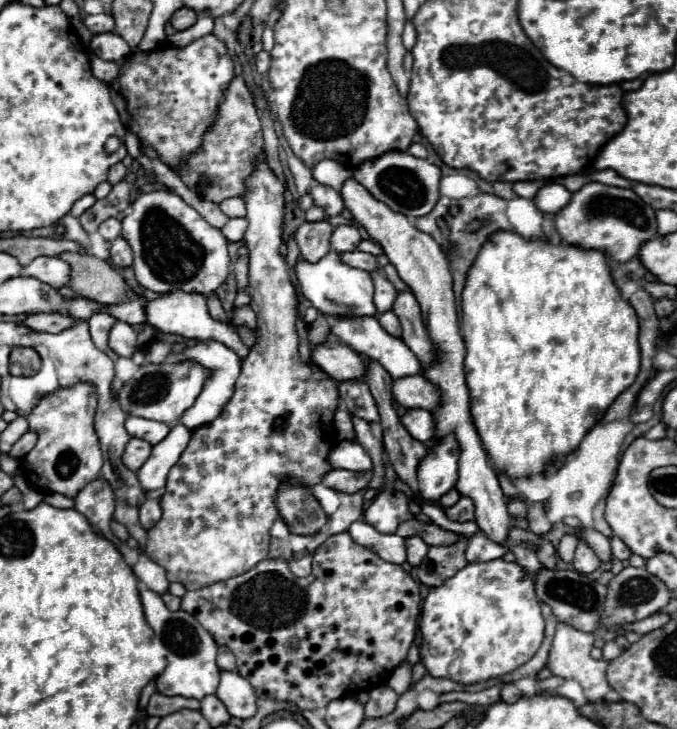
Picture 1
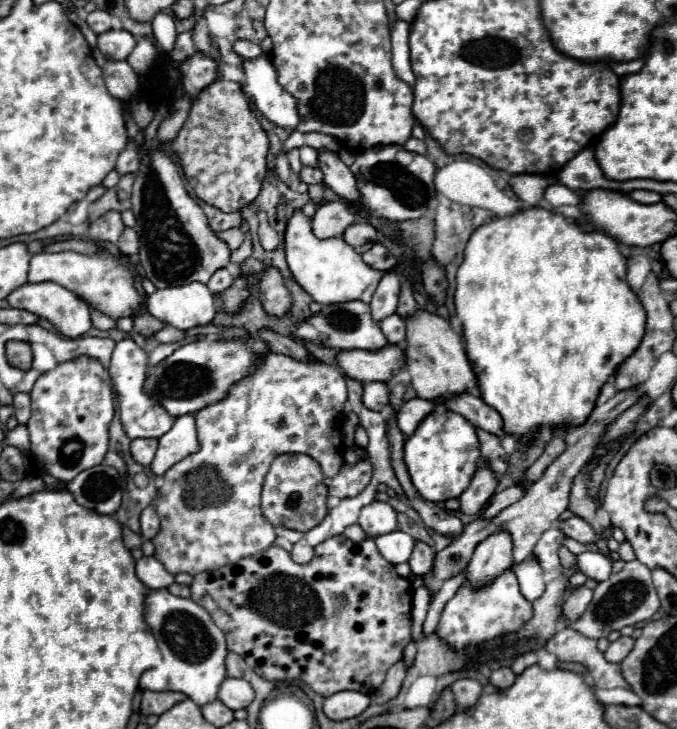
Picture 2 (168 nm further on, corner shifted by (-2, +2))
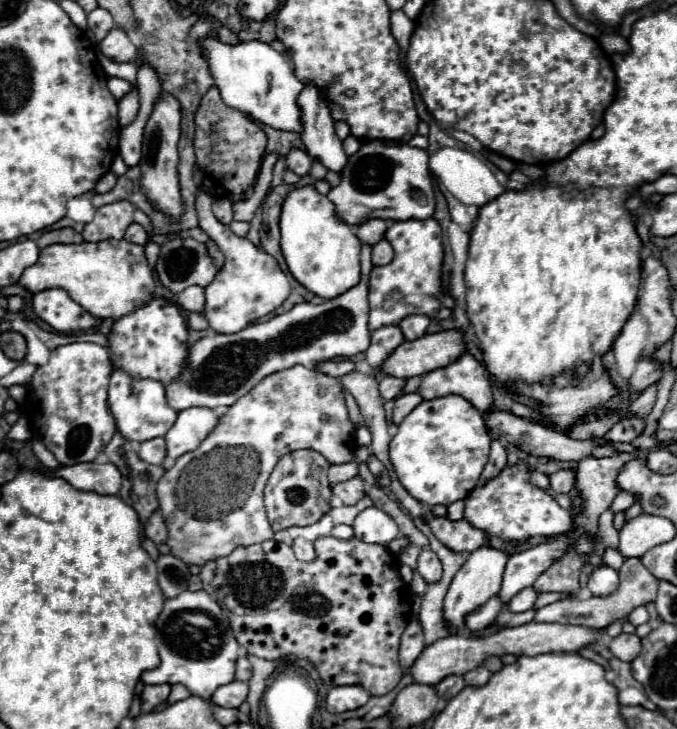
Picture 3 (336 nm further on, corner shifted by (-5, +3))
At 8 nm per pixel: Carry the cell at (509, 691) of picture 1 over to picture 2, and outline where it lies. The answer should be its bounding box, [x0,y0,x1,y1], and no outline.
[489,666,515,688]

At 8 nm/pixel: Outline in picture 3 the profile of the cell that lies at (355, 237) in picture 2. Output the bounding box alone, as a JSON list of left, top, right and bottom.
[356,219,386,245]

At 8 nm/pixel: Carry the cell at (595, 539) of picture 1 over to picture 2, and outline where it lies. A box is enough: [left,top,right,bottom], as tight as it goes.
[557,516,597,544]

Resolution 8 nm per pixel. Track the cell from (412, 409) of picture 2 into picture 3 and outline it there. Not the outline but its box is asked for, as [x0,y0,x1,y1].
[392,393,424,425]

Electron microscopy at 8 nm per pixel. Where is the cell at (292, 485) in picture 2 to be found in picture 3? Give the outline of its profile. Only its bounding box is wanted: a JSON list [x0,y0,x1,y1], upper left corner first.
[264,449,330,531]

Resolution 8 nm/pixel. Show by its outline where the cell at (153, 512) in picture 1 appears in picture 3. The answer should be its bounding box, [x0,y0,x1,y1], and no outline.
[144,511,168,545]

